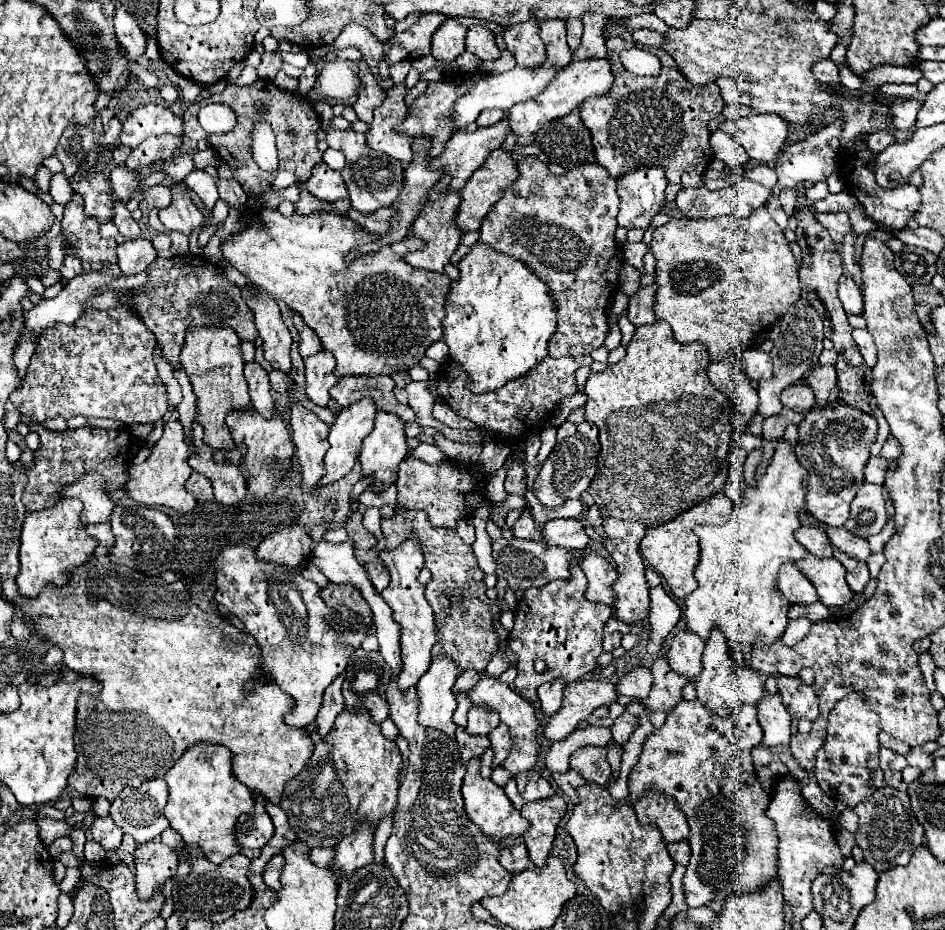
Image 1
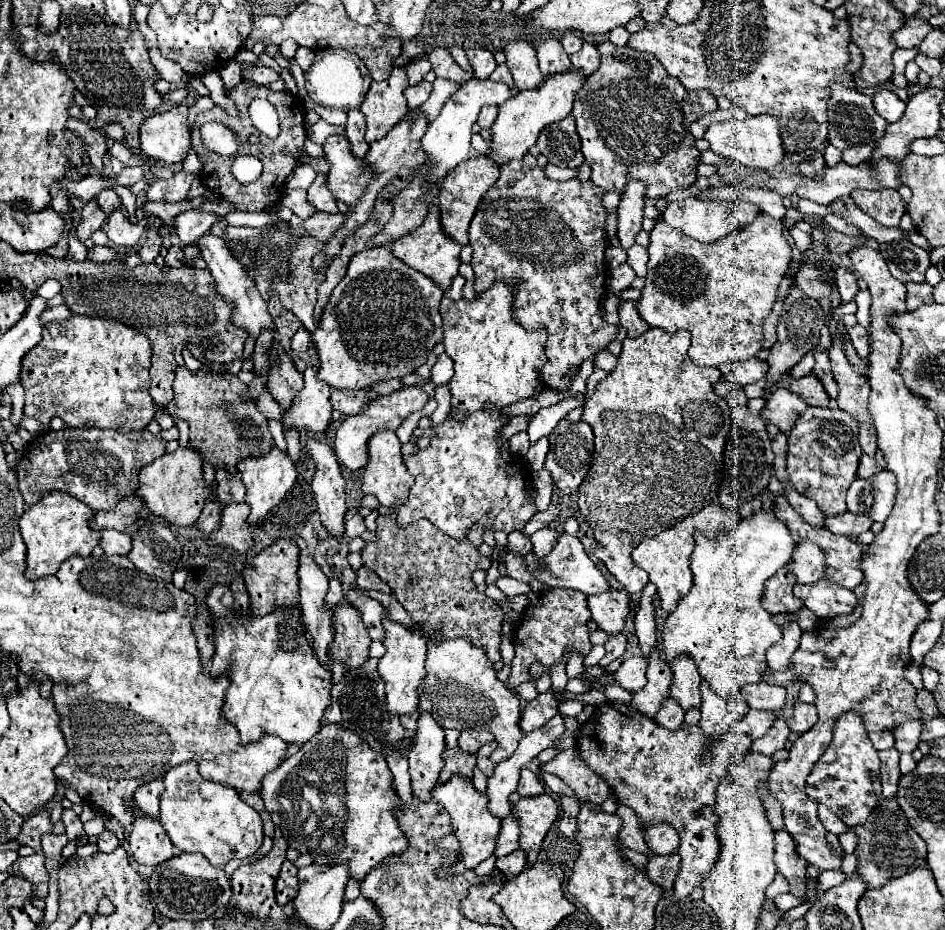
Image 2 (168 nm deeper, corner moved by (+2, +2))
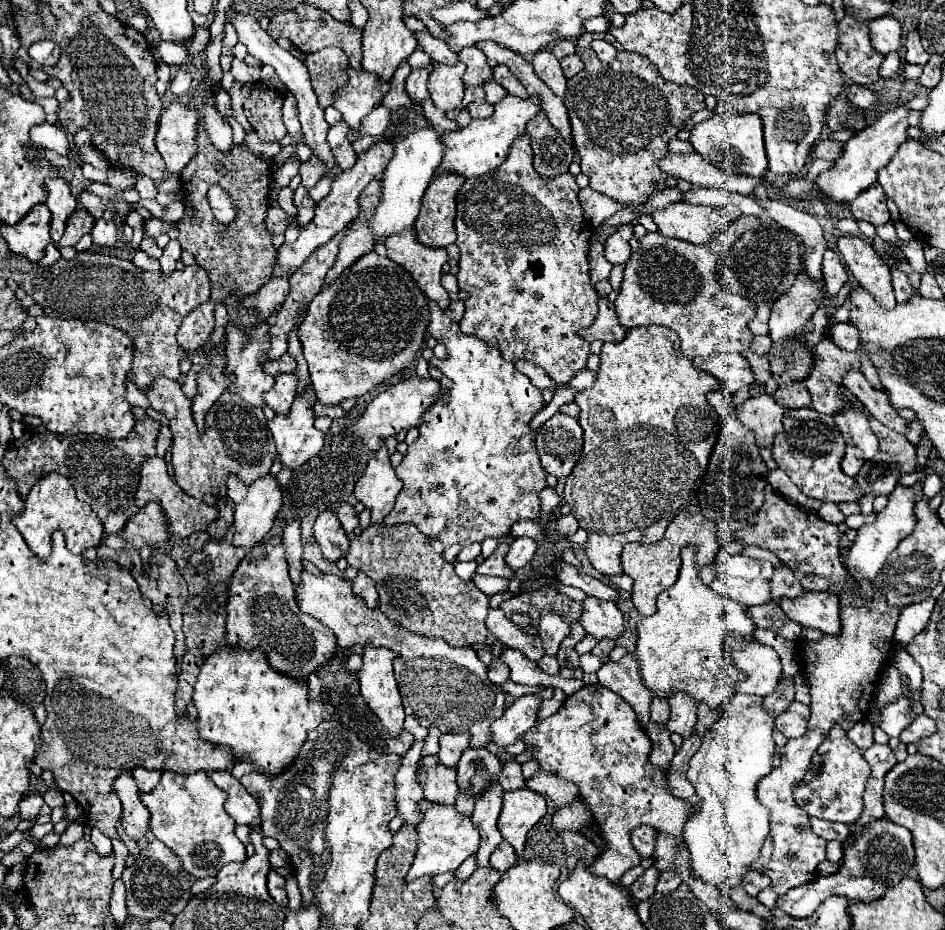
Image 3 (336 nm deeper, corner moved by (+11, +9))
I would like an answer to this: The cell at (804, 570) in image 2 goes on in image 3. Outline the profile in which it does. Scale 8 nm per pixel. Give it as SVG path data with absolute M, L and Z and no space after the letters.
M780 567L780 569L774 569L774 575L772 575L772 581L770 581L770 595L772 595L772 601L780 601L782 597L788 597L788 599L794 599L802 593L802 585L798 583L794 571L790 571L788 567Z

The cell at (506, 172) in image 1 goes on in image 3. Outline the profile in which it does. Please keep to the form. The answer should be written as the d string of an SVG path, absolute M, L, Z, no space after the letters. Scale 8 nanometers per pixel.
M436 175L422 197L422 211L416 219L416 237L426 247L448 247L456 241L454 195L464 183L460 175Z

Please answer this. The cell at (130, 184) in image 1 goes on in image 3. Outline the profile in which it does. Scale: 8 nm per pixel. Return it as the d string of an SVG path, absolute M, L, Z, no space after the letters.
M82 191L82 193L78 195L78 207L86 209L94 219L98 219L98 217L104 213L104 205L102 205L100 197L90 195L90 193L86 193L86 191Z

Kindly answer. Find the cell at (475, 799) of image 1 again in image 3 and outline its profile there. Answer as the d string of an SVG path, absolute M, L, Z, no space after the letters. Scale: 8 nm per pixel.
M422 799L420 811L422 811L422 821L418 823L418 845L406 881L414 881L424 875L434 877L438 873L458 869L458 865L462 865L470 855L474 855L474 851L478 851L480 843L478 829L474 829L470 817L458 815L454 807L430 807L430 803L424 803Z

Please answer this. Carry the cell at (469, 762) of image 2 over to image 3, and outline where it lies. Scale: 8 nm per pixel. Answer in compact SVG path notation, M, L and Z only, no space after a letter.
M426 759L418 761L416 781L420 783L420 787L424 791L424 799L428 803L442 803L442 805L456 803L458 785L454 783L452 767L442 767L442 763L426 767Z

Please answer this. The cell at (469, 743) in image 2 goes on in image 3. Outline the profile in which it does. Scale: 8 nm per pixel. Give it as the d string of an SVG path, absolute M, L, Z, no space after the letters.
M446 733L440 737L440 751L438 751L438 761L446 767L454 767L462 755L462 751L468 747L468 735L454 735Z

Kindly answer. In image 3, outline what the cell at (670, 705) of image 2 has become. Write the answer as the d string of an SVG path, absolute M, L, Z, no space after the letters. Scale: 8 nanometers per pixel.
M648 723L646 733L652 741L652 751L648 755L648 761L660 767L662 771L668 771L670 761L674 757L674 745L670 741L670 733L666 731L664 725L656 725L656 723Z

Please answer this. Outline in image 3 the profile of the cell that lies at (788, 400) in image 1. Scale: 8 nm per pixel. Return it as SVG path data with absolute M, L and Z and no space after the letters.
M770 395L752 397L746 403L736 407L738 419L756 435L758 447L772 447L772 439L778 431L782 431L784 411L774 403Z

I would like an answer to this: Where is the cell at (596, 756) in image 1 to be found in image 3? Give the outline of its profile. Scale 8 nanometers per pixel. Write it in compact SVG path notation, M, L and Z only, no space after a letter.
M538 771L530 781L526 781L526 787L530 791L550 799L554 809L566 807L574 799L578 799L578 789L574 789L572 783L558 779L558 775L546 775L546 771Z

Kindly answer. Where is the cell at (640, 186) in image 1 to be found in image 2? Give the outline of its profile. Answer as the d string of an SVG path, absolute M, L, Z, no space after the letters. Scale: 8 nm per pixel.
M631 180L627 182L621 202L617 206L617 238L621 246L627 250L635 244L635 234L641 230L641 220L645 218L645 180Z

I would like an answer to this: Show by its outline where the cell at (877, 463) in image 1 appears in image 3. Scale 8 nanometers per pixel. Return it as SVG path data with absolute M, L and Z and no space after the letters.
M852 445L846 447L846 453L844 453L842 463L840 463L842 471L844 471L848 477L856 477L856 473L858 473L860 467L862 467L862 463L864 463L862 451L858 451L858 447L852 447Z

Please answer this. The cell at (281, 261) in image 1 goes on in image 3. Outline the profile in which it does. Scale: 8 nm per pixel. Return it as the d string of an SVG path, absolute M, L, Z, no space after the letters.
M374 251L364 255L364 259L358 259L354 267L348 267L332 285L313 297L298 329L316 399L326 405L338 405L344 399L362 397L384 379L412 365L416 353L424 345L428 321L428 299L422 295L422 291L418 291L418 285L402 267Z

